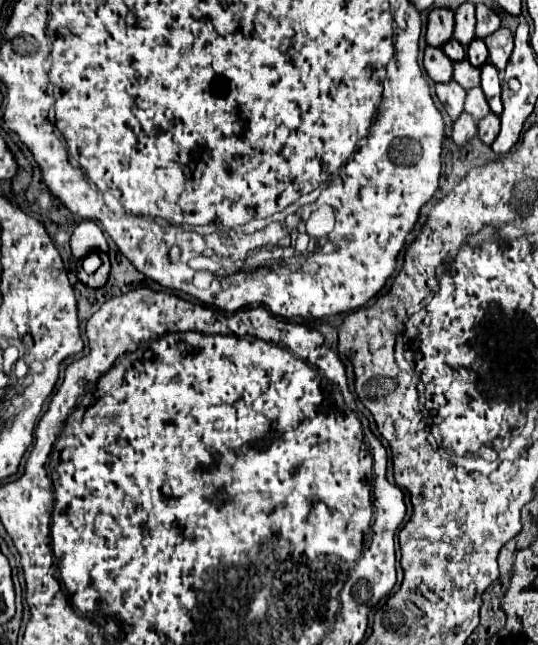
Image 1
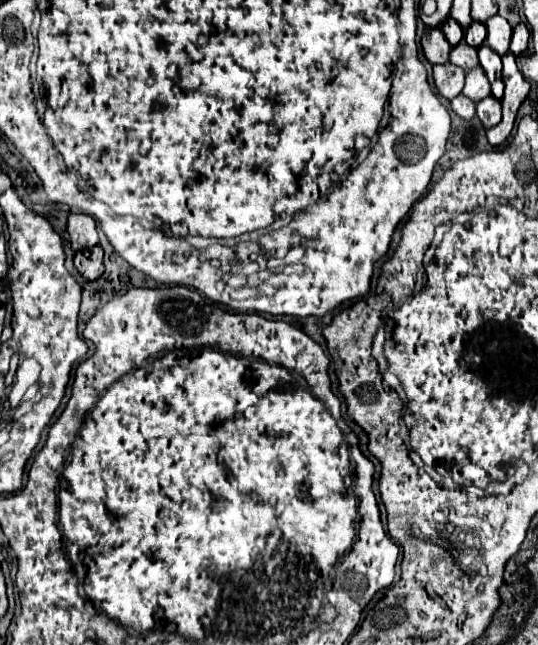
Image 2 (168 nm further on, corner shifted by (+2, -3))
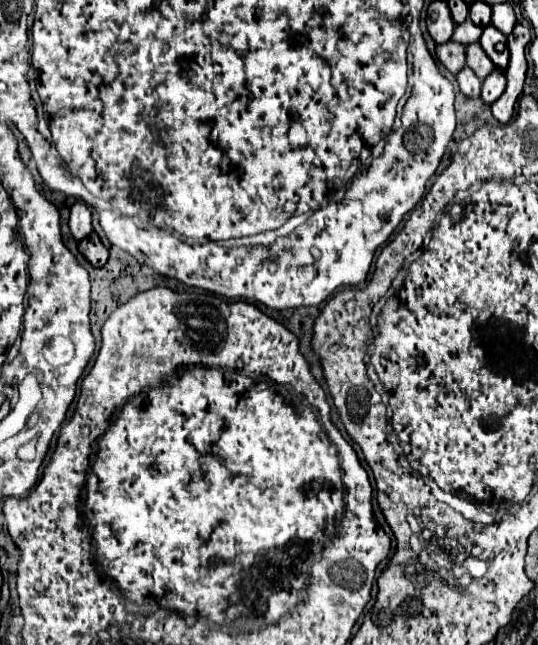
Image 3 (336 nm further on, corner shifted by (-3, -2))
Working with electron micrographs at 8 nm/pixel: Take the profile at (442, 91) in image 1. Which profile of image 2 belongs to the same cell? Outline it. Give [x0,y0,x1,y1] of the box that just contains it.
[434,62,464,100]

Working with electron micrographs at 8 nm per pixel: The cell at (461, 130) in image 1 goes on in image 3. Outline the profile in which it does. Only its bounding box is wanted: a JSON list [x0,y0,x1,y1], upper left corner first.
[457,65,481,97]

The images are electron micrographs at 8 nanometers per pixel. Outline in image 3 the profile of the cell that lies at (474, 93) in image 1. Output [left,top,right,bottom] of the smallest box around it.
[467,41,493,79]

